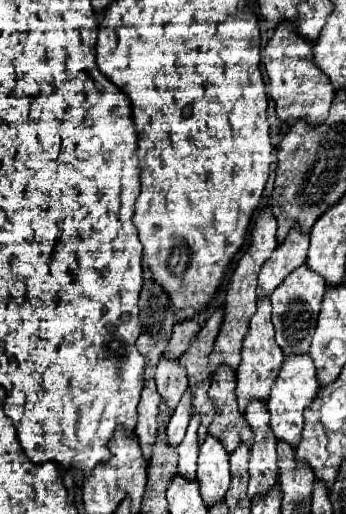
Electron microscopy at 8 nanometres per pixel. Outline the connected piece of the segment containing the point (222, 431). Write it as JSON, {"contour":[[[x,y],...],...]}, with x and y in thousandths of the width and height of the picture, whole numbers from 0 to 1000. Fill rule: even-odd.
{"contour":[[[630,716],[630,724],[613,732],[607,751],[607,778],[624,798],[624,809],[607,825],[607,844],[642,860],[659,883],[671,883],[699,860],[723,864],[734,856],[734,848],[723,844],[723,829],[688,802],[676,755],[676,724],[665,724],[665,716]]]}

